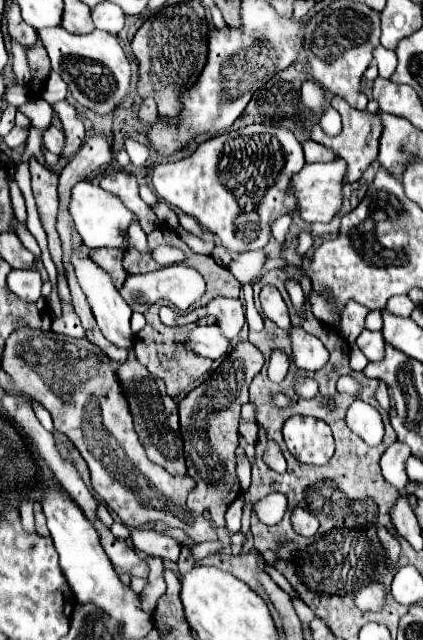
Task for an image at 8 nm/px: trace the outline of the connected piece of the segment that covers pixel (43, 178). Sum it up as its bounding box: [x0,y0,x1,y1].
[29,160,63,268]

